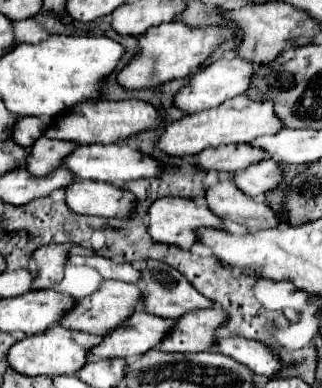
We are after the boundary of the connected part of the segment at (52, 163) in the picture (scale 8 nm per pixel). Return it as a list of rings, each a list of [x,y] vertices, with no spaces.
[[[40,137],[34,141],[34,145],[28,149],[28,157],[22,169],[26,169],[32,175],[46,175],[54,169],[58,169],[58,163],[74,149],[74,143],[58,141],[58,139],[48,139]]]

